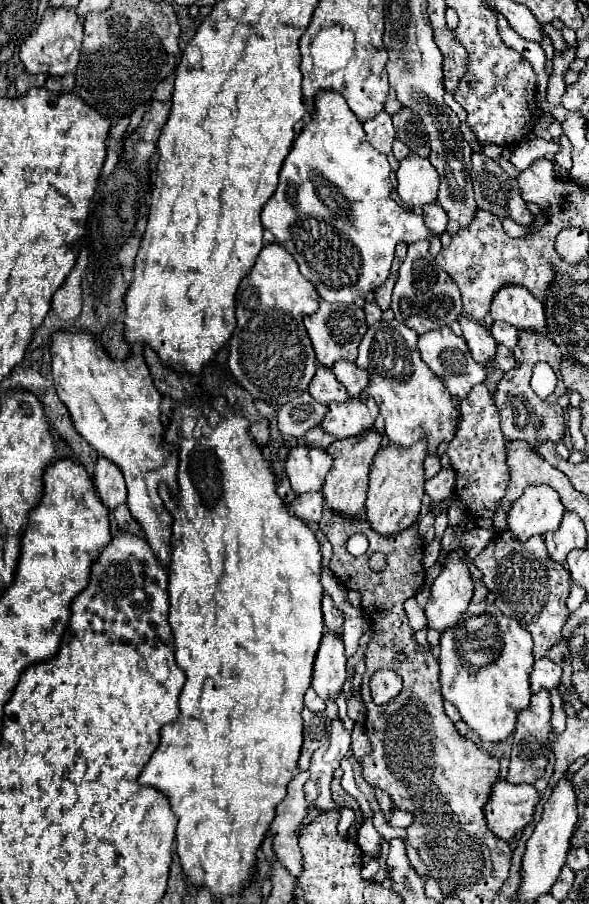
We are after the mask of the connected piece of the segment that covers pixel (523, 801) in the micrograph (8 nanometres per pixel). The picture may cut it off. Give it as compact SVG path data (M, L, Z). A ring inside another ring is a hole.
M497 781L485 805L487 827L503 841L513 841L513 837L531 823L539 799L535 785Z

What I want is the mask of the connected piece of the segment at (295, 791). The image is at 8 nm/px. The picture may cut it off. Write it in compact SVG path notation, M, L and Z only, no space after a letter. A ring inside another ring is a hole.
M307 771L297 773L291 779L291 783L287 785L287 797L277 807L277 815L271 825L273 851L277 855L277 861L291 873L291 877L297 877L303 869L303 857L297 845L297 831L305 821L305 817L309 815L303 791L305 781L307 781Z

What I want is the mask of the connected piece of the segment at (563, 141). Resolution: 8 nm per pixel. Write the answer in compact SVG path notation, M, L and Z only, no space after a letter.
M565 133L559 137L559 145L561 145L561 151L555 155L555 163L557 163L557 169L559 169L561 179L569 179L569 177L565 175L565 171L571 169L571 143L569 143L569 139L565 137Z

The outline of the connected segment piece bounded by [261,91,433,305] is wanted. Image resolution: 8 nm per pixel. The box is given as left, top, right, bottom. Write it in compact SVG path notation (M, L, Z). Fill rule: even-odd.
M335 91L319 93L319 97L315 97L315 113L295 139L279 173L279 187L261 211L261 221L263 227L275 235L277 243L293 255L301 275L315 285L319 297L327 303L353 305L355 299L375 291L389 277L399 239L415 243L433 235L425 227L423 217L405 213L403 207L389 197L389 173L387 157L369 145L359 119L355 119L351 109L347 109L343 95Z

